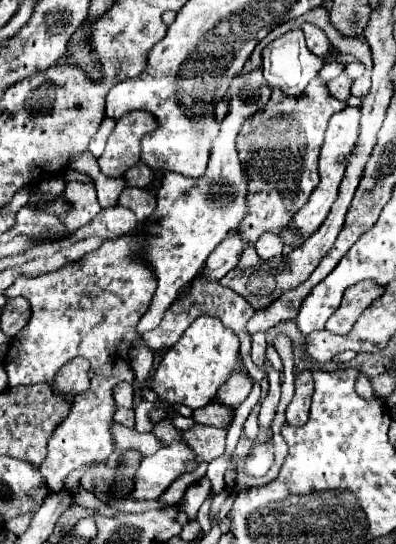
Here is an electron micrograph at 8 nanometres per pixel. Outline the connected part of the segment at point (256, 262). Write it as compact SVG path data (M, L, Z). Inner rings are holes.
M248 246L248 248L244 250L244 254L242 254L238 266L260 266L260 264L262 264L260 256L256 256L256 250L254 250L252 246Z

